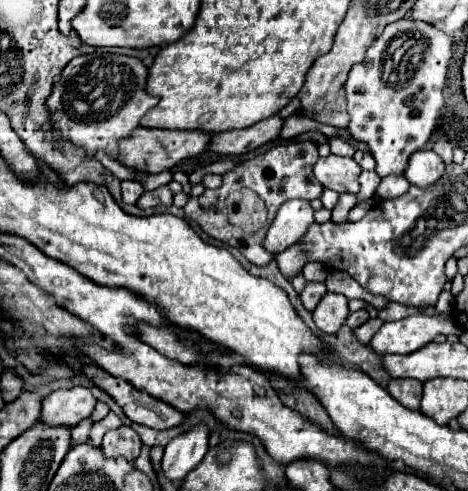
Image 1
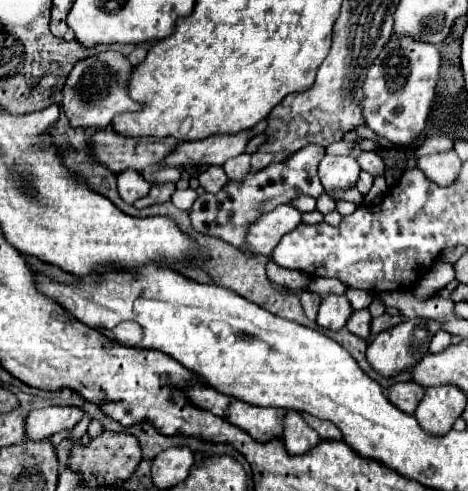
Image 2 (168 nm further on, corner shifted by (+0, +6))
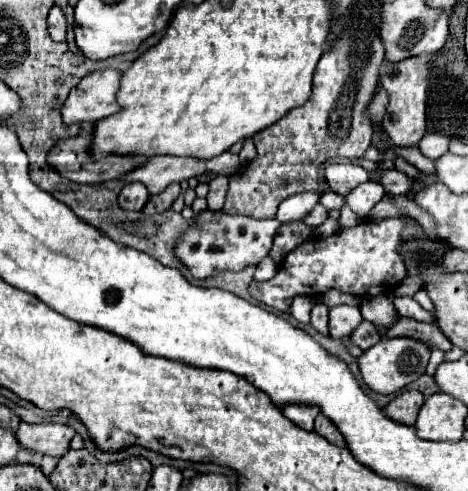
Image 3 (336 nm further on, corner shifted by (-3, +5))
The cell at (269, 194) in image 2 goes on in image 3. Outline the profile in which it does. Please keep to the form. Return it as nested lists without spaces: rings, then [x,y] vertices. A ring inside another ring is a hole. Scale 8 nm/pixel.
[[[324,191],[324,195],[320,197],[320,203],[330,211],[330,209],[340,209],[344,205],[344,197],[336,195],[334,191]]]

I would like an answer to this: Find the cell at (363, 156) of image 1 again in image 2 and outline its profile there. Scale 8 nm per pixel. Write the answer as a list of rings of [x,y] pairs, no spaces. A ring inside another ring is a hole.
[[[363,152],[357,162],[359,162],[361,170],[365,170],[365,172],[369,172],[373,176],[383,176],[385,168],[383,168],[383,160],[381,160],[379,154],[375,154],[375,152]]]

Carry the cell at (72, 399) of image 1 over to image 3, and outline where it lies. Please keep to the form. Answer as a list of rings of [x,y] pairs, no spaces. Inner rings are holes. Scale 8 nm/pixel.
[[[20,423],[18,441],[36,453],[62,457],[76,431],[64,423]]]

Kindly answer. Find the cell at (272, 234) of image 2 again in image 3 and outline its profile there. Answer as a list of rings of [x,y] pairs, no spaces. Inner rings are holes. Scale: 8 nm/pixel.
[[[202,211],[196,215],[196,221],[192,225],[192,231],[180,239],[180,247],[176,247],[176,255],[184,265],[190,267],[190,273],[196,279],[206,279],[214,275],[220,269],[240,271],[246,265],[260,263],[278,233],[282,223],[278,219],[252,219],[244,215],[226,215],[226,213],[214,213],[214,211]]]

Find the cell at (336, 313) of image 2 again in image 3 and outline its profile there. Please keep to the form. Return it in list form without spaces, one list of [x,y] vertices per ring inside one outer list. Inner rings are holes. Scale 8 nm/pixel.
[[[336,305],[330,309],[330,321],[328,329],[332,337],[348,337],[354,327],[358,327],[362,321],[362,313],[358,307],[352,305]]]

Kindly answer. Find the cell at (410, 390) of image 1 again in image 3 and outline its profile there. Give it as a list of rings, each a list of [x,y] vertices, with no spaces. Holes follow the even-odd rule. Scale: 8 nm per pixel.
[[[408,389],[408,391],[402,391],[400,395],[396,395],[388,405],[386,405],[386,415],[398,423],[404,423],[404,425],[414,425],[416,417],[418,417],[418,411],[424,403],[424,395],[416,389]]]

